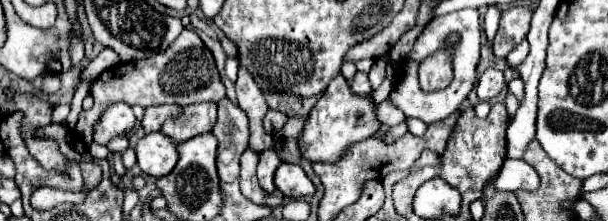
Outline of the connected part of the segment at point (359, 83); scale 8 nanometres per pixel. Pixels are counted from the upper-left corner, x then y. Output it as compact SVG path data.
M356 72L356 76L352 78L352 90L364 94L364 92L370 92L370 82L368 82L368 74L364 72Z

